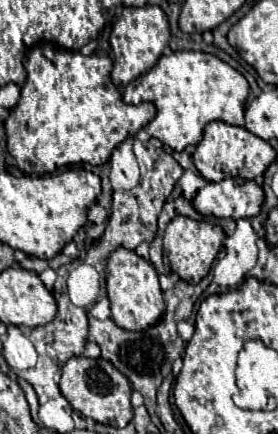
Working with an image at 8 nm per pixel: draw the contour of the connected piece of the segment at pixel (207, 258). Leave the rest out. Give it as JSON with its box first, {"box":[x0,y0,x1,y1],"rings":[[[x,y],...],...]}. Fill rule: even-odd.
{"box":[164,216,226,284],"rings":[[[174,216],[164,232],[164,254],[170,260],[170,270],[176,272],[182,280],[198,284],[212,268],[216,254],[222,248],[226,234],[218,224],[206,220],[192,220],[188,216]]]}

